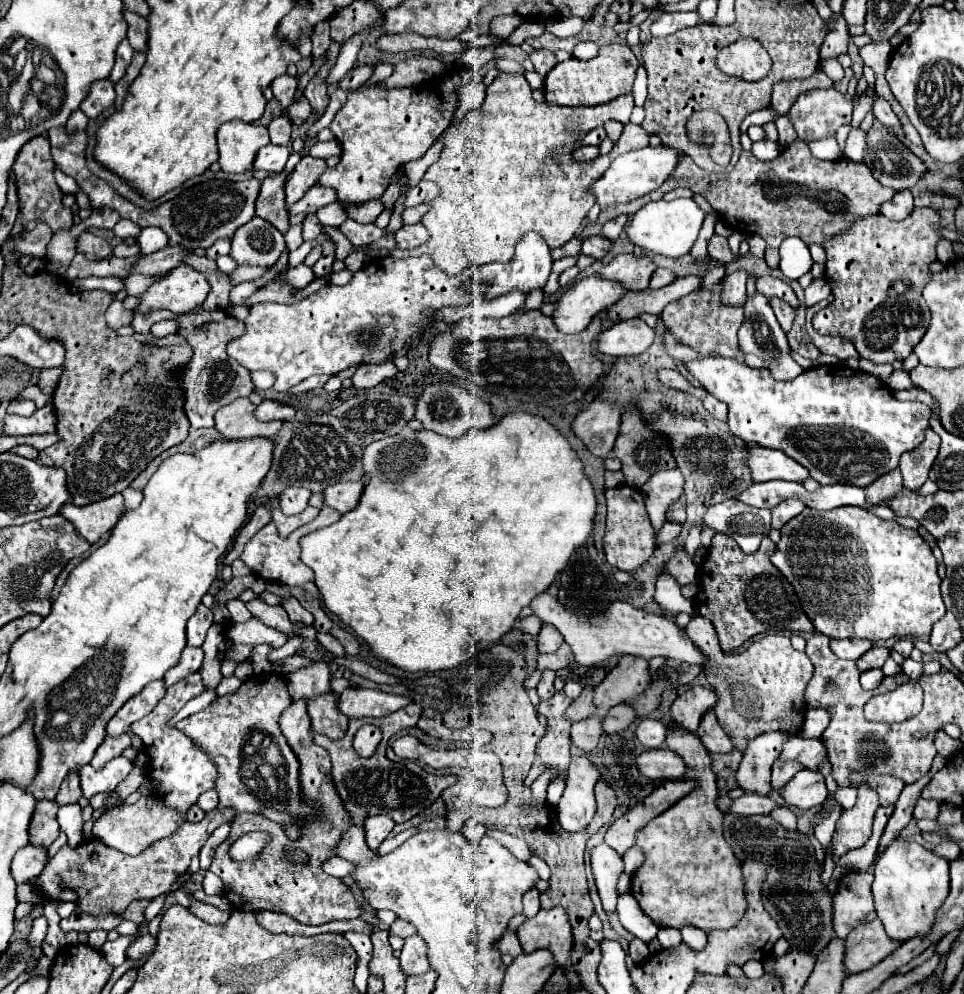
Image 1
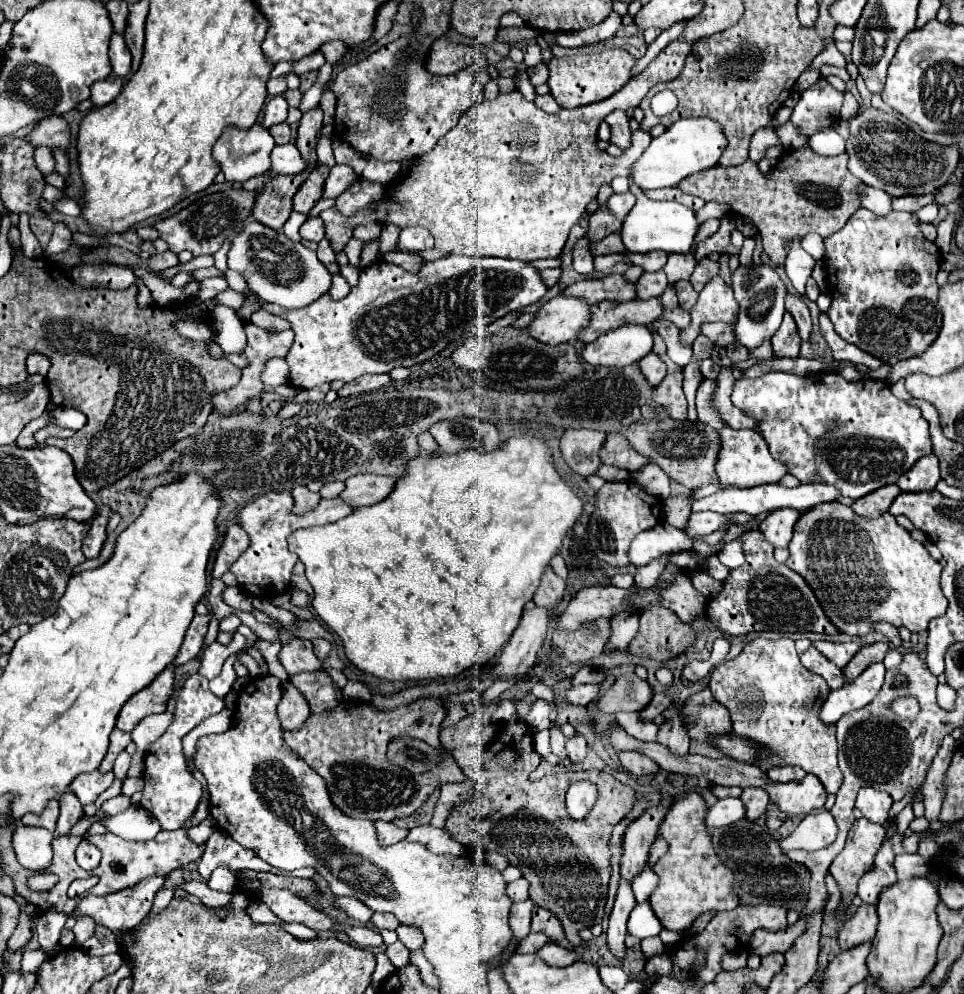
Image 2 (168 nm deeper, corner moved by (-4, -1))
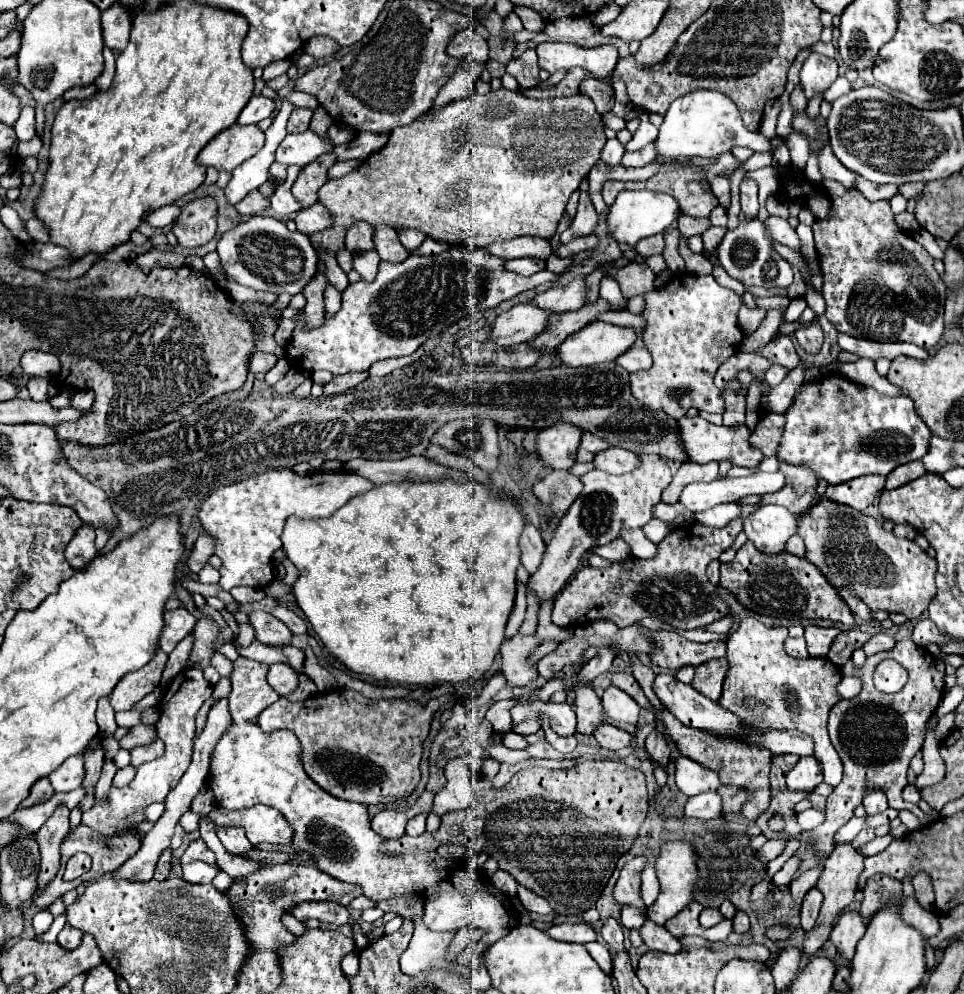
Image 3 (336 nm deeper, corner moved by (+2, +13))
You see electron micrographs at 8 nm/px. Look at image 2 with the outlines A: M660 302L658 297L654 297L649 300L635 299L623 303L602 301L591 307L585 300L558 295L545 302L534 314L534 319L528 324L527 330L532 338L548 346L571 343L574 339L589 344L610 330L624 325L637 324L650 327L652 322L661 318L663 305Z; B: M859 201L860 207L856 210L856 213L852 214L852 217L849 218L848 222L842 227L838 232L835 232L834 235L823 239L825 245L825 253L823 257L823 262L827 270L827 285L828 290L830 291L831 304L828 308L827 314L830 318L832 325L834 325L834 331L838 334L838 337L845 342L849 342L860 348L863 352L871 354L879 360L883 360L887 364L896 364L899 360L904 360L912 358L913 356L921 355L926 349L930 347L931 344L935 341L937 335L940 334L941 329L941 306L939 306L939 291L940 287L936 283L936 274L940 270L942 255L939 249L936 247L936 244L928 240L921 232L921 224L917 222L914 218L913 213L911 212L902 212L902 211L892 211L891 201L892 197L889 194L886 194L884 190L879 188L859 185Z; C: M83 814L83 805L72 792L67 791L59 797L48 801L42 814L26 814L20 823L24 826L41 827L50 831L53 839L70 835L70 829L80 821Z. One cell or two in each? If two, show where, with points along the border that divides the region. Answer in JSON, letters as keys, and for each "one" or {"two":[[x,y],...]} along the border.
{"A":{"two":[[591,307],[588,323],[576,338]]},"B":{"two":[[860,207],[866,207],[873,213],[880,215],[891,212]]},"C":{"two":[[59,799],[58,817],[53,833]]}}

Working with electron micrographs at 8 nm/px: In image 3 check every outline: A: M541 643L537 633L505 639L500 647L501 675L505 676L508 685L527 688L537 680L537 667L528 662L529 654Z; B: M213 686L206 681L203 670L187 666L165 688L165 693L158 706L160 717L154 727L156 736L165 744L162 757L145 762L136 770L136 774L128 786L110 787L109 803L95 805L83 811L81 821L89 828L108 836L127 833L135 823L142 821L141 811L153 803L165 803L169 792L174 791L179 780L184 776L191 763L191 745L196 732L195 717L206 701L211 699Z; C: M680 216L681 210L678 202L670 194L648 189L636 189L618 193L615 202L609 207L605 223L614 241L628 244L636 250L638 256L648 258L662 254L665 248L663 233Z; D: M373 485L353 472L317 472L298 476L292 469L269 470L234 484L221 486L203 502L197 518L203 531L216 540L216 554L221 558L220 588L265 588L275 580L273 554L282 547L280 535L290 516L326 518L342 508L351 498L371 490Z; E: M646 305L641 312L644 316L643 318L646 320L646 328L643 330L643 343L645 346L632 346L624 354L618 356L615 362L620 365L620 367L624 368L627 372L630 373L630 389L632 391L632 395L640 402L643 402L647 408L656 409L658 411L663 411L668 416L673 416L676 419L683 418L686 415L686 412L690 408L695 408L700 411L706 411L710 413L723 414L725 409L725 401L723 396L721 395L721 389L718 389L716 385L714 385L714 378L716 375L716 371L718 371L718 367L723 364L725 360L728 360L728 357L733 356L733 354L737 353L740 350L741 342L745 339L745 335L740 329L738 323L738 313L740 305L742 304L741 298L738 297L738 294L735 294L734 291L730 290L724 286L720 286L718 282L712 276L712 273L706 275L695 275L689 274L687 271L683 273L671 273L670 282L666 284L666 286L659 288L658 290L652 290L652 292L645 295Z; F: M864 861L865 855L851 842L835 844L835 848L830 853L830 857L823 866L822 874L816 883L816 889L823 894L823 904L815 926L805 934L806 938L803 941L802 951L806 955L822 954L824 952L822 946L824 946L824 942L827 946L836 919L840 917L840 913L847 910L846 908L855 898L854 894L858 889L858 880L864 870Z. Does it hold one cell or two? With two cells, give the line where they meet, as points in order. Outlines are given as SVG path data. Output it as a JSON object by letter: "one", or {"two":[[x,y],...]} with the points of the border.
{"A":"one","B":"one","C":{"two":[[662,233],[648,235],[632,246]]},"D":"one","E":{"two":[[644,347],[651,356],[651,365],[645,369],[630,373]]},"F":"one"}

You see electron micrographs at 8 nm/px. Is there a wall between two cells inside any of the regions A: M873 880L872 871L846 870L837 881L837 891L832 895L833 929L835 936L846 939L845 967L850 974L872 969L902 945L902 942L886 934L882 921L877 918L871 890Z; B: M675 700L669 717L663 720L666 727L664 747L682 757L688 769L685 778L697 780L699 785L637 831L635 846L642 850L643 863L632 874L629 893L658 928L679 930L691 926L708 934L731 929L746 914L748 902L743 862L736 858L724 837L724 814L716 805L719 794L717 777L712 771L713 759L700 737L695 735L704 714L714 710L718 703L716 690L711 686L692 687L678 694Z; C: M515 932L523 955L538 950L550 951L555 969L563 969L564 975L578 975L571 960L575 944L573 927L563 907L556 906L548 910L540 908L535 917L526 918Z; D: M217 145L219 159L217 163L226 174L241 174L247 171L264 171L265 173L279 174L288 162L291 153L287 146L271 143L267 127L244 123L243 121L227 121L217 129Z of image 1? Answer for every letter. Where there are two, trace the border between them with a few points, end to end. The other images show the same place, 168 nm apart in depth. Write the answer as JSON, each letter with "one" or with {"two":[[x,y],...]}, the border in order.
{"A":{"two":[[877,918],[859,923],[844,937]]},"B":{"two":[[668,717],[681,725],[694,733]]},"C":"one","D":{"two":[[270,142],[256,152],[251,163],[251,169]]}}

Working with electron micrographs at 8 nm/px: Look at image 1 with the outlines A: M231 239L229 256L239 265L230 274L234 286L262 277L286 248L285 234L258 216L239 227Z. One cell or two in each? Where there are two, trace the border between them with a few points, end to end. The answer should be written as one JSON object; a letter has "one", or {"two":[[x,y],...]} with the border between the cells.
{"A":{"two":[[239,266],[247,264],[266,266],[268,268]]}}

